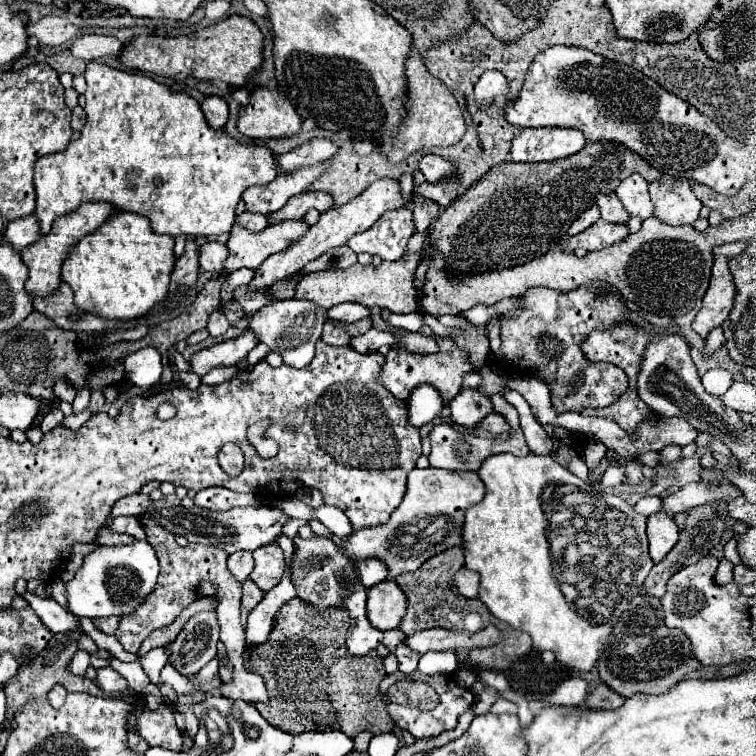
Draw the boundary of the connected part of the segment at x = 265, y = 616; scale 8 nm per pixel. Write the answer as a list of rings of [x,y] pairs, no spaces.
[[[287,565],[283,581],[277,587],[273,587],[271,591],[267,591],[265,597],[261,599],[261,603],[247,617],[247,641],[249,641],[249,645],[261,645],[267,641],[279,607],[283,603],[291,601],[293,597],[295,597],[295,585],[289,579],[289,565]]]

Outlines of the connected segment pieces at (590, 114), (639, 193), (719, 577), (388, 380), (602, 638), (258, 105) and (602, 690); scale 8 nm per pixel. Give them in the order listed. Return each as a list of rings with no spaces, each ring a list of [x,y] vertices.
[[[555,45],[555,47],[549,47],[545,51],[541,51],[533,63],[529,65],[529,71],[527,71],[527,77],[525,77],[525,83],[519,91],[519,95],[509,101],[505,105],[505,119],[517,127],[577,127],[585,133],[585,139],[587,141],[617,141],[617,143],[623,143],[625,147],[629,147],[631,151],[639,153],[645,161],[649,161],[657,171],[665,173],[665,175],[671,175],[671,177],[685,177],[689,181],[697,181],[697,183],[703,183],[711,189],[715,189],[717,193],[721,195],[737,195],[737,191],[745,185],[747,181],[747,159],[745,159],[745,147],[743,143],[727,137],[709,117],[705,117],[701,111],[697,111],[693,105],[689,105],[687,101],[679,99],[675,93],[669,93],[667,89],[663,89],[655,79],[643,75],[641,71],[629,67],[629,65],[623,65],[623,63],[615,63],[615,61],[609,61],[605,59],[603,55],[597,55],[589,49],[581,49],[581,47],[567,47],[567,45]]]
[[[639,173],[629,175],[619,183],[615,189],[617,197],[621,197],[621,203],[625,205],[629,215],[637,215],[641,219],[647,219],[653,215],[653,203],[649,199],[649,183],[639,177]]]
[[[722,559],[719,562],[719,566],[716,571],[715,580],[720,585],[726,585],[733,581],[733,568],[734,565],[726,559]]]
[[[455,347],[453,351],[447,353],[435,353],[435,355],[421,355],[421,353],[409,353],[405,349],[391,349],[387,353],[387,361],[383,365],[381,371],[381,383],[401,401],[407,401],[411,391],[417,389],[419,385],[431,385],[439,391],[441,399],[445,405],[449,405],[449,401],[461,391],[463,385],[463,375],[477,371],[477,367],[471,363],[469,353]]]
[[[499,453],[491,455],[489,459],[483,461],[483,465],[477,469],[479,479],[485,483],[485,497],[471,505],[465,511],[465,523],[461,527],[461,537],[463,537],[463,553],[465,553],[465,567],[471,571],[477,571],[481,575],[481,587],[479,587],[479,599],[485,603],[485,607],[495,615],[497,619],[509,623],[513,629],[525,631],[533,639],[533,647],[537,651],[553,651],[557,653],[557,661],[565,667],[579,669],[579,671],[591,671],[597,663],[597,657],[601,655],[601,649],[613,641],[611,629],[619,621],[621,613],[629,607],[629,601],[639,595],[641,581],[645,579],[645,573],[653,567],[653,561],[647,553],[647,517],[641,513],[629,513],[629,505],[625,499],[621,499],[615,493],[605,493],[605,491],[595,491],[589,483],[581,481],[575,477],[571,471],[561,467],[551,455],[525,455],[525,457],[515,457],[511,453]]]
[[[253,87],[249,103],[239,111],[237,129],[251,139],[289,137],[301,129],[301,117],[281,89]]]
[[[597,685],[595,689],[591,689],[589,697],[585,699],[585,707],[587,709],[617,709],[623,705],[625,699],[621,699],[621,695],[613,693],[607,685]]]

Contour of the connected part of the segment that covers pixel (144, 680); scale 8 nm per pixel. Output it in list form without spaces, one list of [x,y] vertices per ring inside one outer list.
[[[111,659],[111,667],[117,669],[117,671],[129,681],[129,687],[135,689],[137,693],[143,691],[143,689],[149,685],[149,677],[147,677],[147,673],[143,671],[143,667],[141,667],[139,661],[121,663],[121,661],[117,661],[117,659]]]

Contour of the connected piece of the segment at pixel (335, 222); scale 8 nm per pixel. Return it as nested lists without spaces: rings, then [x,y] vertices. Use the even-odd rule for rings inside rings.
[[[377,179],[375,183],[371,183],[359,197],[351,199],[347,205],[341,205],[337,209],[329,209],[329,211],[323,211],[319,221],[315,225],[309,227],[309,231],[301,237],[301,241],[293,241],[285,251],[281,253],[275,253],[273,257],[269,257],[259,269],[257,269],[257,275],[255,279],[249,283],[249,289],[269,289],[271,285],[275,285],[277,281],[283,281],[291,275],[295,275],[297,271],[301,271],[309,261],[317,259],[319,255],[323,255],[327,249],[333,249],[333,247],[341,247],[345,245],[345,241],[357,233],[363,233],[367,231],[369,227],[373,227],[373,223],[377,219],[381,219],[381,215],[385,211],[393,211],[393,209],[401,209],[405,207],[407,201],[403,199],[401,195],[401,187],[399,187],[399,181],[397,179]]]

